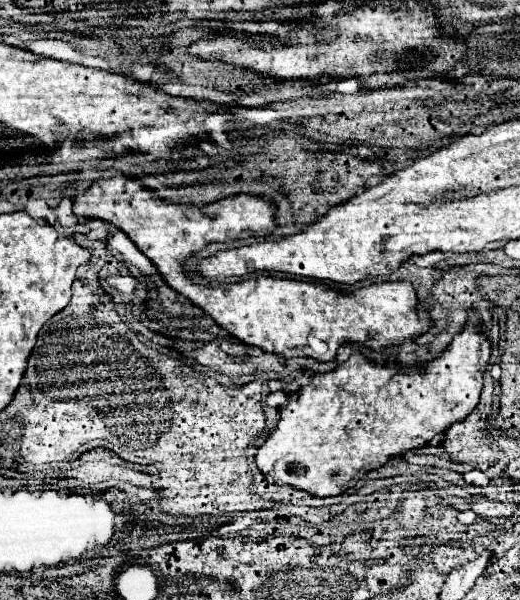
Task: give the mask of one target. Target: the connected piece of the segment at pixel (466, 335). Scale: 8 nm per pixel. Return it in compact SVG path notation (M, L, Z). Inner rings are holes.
M469 310L463 330L455 334L451 344L427 364L401 368L395 364L395 368L389 368L373 364L363 354L355 352L335 370L313 374L309 384L289 396L275 432L255 454L257 468L273 484L287 484L313 496L343 494L369 470L383 466L389 456L401 456L411 448L423 446L435 434L445 432L451 424L463 420L479 404L489 354L491 340L481 332L481 316L477 310Z

